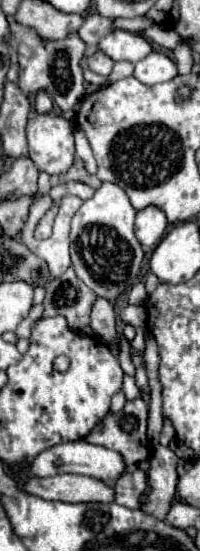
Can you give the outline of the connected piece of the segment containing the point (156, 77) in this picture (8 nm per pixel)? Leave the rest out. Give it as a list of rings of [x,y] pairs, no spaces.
[[[149,53],[145,59],[135,63],[133,77],[139,79],[143,85],[155,85],[161,81],[169,81],[177,75],[177,65],[163,53]]]

